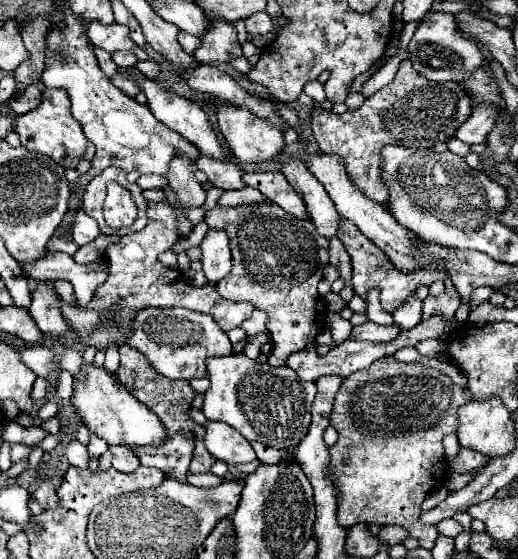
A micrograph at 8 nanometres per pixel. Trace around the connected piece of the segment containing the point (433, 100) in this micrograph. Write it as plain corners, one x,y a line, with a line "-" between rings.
409,59
399,63
395,79
379,89
373,97
365,99
359,109
347,109
341,115
333,111
313,109
311,111
311,129
317,141
317,147
323,153
337,153
345,159
349,177
359,185
359,189
375,203
387,203
387,187
379,179
381,157
379,151
383,145
397,143
403,147
431,147
437,141
447,141
453,137
455,129
471,115
473,101
463,91
459,83
433,83
419,77

